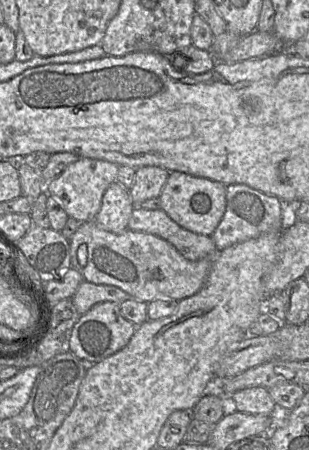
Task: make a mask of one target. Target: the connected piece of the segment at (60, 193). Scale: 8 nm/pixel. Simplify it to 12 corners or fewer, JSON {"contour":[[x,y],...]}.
{"contour":[[80,158],[44,191],[68,217],[94,221],[119,165]]}

